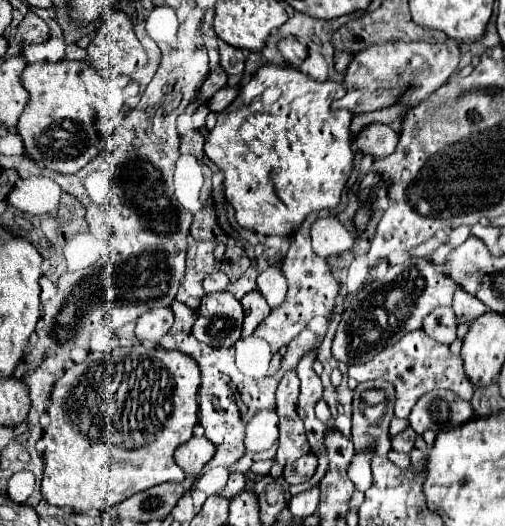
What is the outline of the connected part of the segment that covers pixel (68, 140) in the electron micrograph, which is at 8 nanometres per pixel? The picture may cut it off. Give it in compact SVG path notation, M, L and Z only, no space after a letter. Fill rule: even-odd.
M57 61L57 63L35 63L27 65L21 73L21 85L29 93L29 101L25 105L23 115L17 123L17 133L23 139L25 155L33 159L35 163L43 163L43 167L57 171L57 173L77 173L83 169L91 159L95 159L103 149L103 133L101 123L107 123L107 115L113 111L119 111L119 107L113 107L113 101L123 101L123 93L117 85L111 85L107 79L97 75L93 67L89 67L89 61Z

